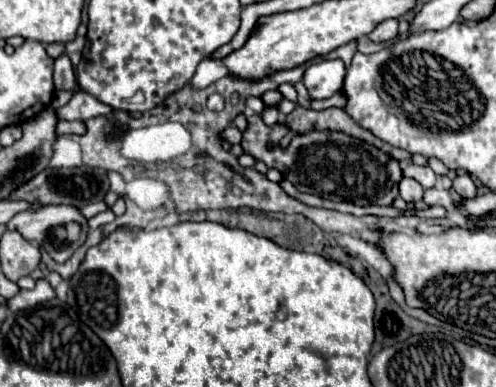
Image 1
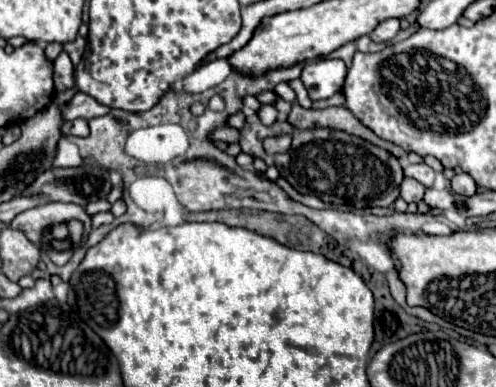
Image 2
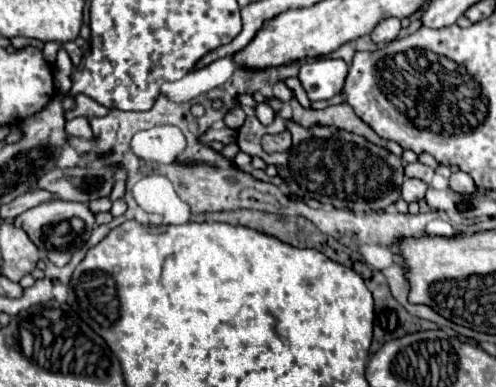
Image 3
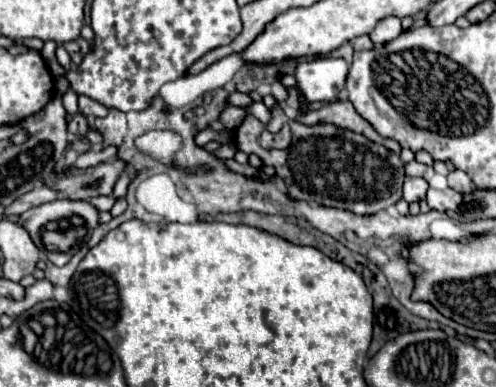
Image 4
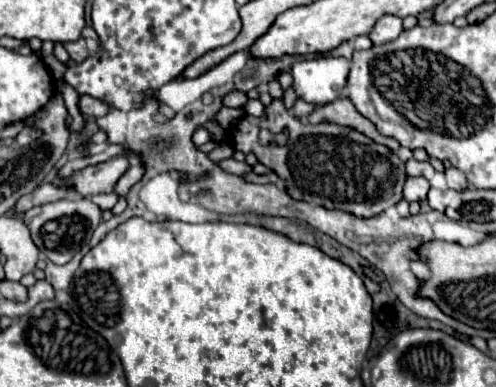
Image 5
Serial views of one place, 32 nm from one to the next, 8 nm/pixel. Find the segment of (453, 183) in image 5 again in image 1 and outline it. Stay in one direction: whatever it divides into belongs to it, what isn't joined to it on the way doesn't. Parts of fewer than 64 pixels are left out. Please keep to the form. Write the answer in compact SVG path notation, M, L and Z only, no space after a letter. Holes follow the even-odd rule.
M460 174L456 180L454 180L454 186L452 186L462 198L476 198L476 186L474 182L470 180L468 174Z

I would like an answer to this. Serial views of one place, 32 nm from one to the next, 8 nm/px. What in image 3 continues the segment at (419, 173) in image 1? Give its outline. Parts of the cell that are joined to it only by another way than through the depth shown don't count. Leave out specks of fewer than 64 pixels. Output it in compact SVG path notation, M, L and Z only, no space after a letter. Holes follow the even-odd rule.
M422 162L408 164L404 170L406 170L406 176L408 176L408 178L418 178L418 180L422 180L422 182L426 182L426 184L430 184L432 178L434 178L434 170L432 170L430 166L422 164Z

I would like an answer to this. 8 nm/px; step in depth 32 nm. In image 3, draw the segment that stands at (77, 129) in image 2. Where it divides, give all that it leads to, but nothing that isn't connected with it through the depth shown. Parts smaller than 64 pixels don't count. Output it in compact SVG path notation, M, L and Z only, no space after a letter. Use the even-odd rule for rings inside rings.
M80 117L73 119L73 136L92 139L93 133L87 118Z

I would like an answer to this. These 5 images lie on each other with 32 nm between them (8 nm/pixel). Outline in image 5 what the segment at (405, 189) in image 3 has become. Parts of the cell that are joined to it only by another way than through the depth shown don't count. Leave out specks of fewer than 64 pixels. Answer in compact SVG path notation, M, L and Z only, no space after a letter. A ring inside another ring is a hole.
M406 178L406 184L404 184L404 200L412 202L412 200L424 200L426 194L428 194L428 180L426 178Z

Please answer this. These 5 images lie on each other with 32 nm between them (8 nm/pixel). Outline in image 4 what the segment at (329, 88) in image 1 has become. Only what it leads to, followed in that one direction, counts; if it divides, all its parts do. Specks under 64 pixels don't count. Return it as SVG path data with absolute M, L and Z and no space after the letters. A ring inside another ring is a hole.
M316 58L296 68L298 88L308 102L330 102L344 88L348 64L342 58Z

